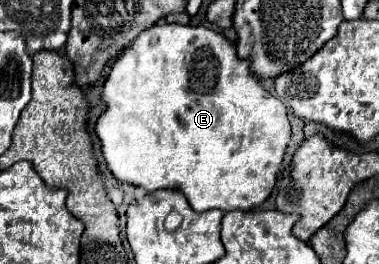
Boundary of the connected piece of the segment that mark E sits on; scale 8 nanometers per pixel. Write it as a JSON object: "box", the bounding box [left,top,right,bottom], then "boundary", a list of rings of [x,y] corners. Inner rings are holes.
{"box":[96,23,290,213],"boundary":[[[156,23],[156,25],[152,25],[150,29],[142,31],[128,47],[124,47],[116,55],[114,65],[112,65],[112,69],[110,69],[104,85],[102,85],[100,103],[104,105],[104,109],[102,109],[102,113],[96,121],[96,135],[100,139],[102,155],[106,159],[106,165],[120,183],[130,183],[130,185],[142,187],[148,193],[156,191],[156,189],[174,189],[174,191],[184,193],[184,197],[188,199],[188,203],[194,211],[220,209],[224,213],[234,211],[234,209],[248,211],[252,207],[258,207],[272,193],[274,183],[276,183],[278,167],[282,163],[286,145],[290,141],[290,123],[288,123],[286,107],[280,99],[266,93],[266,89],[260,85],[260,81],[248,71],[248,61],[240,59],[236,55],[234,45],[222,33],[218,33],[214,29],[208,29],[208,27],[178,25],[178,23]]]}

